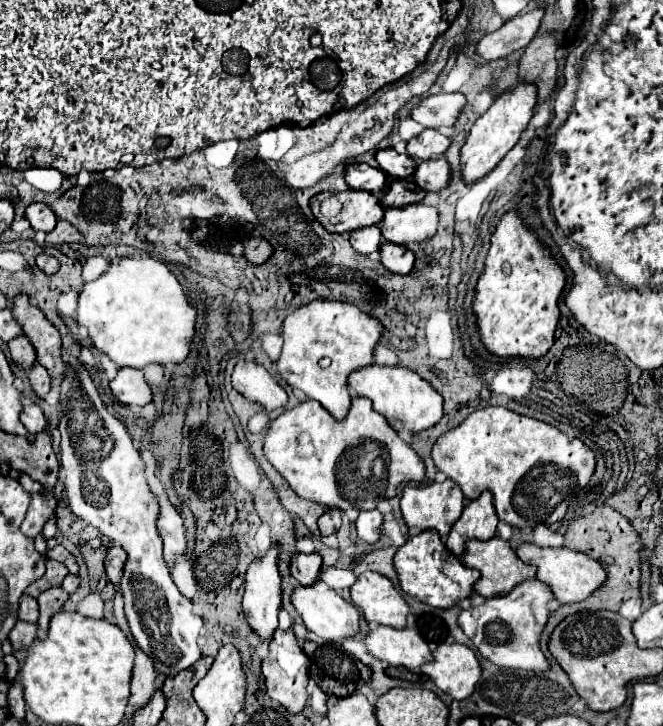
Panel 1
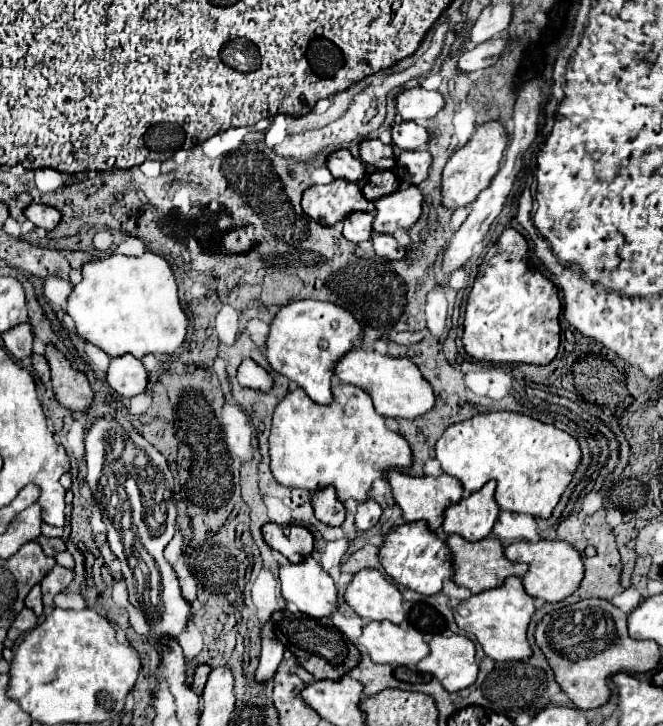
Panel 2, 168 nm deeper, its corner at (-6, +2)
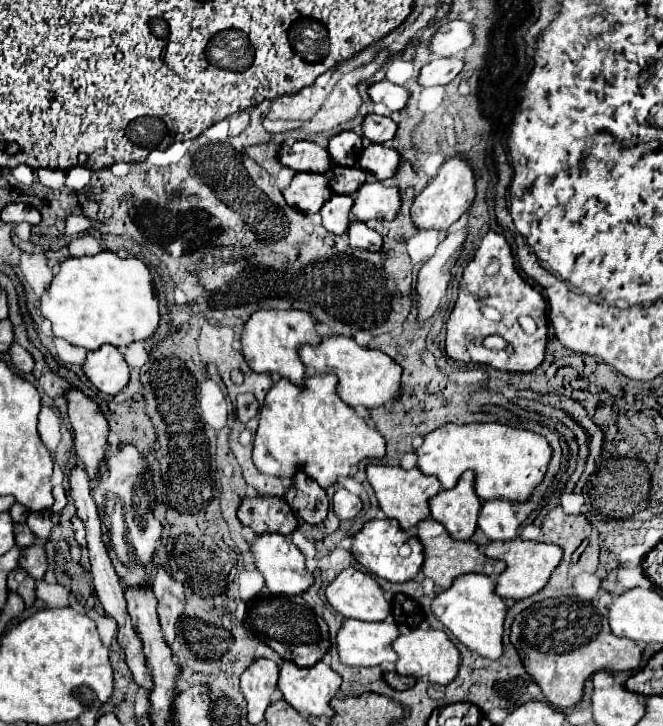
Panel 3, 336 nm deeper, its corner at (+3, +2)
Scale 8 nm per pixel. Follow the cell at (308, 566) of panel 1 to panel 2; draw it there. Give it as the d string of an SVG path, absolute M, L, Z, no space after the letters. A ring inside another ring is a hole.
M268 523L264 525L262 531L266 543L270 543L272 549L280 551L292 563L302 563L302 559L306 559L314 549L312 533L306 527L298 527L298 525L282 527L276 523Z

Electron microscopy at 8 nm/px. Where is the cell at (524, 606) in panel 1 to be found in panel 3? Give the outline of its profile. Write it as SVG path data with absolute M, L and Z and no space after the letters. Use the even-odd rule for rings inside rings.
M473 573L459 575L459 579L453 581L449 589L435 595L431 611L455 635L457 641L461 641L477 655L487 659L499 659L499 655L503 653L501 639L503 639L503 621L507 607L503 599L495 595L491 577L473 575Z

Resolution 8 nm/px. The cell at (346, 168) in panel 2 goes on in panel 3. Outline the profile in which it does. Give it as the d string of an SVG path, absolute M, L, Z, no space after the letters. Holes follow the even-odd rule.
M295 141L293 145L281 145L279 163L293 171L311 171L311 173L327 173L331 169L331 159L327 149L311 143L311 141Z

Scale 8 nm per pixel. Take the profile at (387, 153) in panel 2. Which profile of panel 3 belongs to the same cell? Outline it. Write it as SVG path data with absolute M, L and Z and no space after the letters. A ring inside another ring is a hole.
M341 131L333 135L327 145L331 163L341 167L353 167L361 149L363 149L363 139L353 131Z

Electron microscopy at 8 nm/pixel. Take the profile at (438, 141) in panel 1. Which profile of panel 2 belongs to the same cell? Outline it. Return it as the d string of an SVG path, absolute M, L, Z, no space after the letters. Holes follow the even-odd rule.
M404 121L400 127L394 125L392 139L398 149L414 151L418 147L426 147L426 143L430 141L430 131L414 121Z

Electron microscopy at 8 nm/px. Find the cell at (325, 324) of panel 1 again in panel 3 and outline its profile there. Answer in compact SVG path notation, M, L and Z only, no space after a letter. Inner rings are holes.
M259 309L249 315L241 331L241 353L253 371L277 373L297 385L303 385L305 379L305 367L297 353L297 347L301 343L313 343L313 345L321 343L321 335L315 331L315 319L305 311Z

